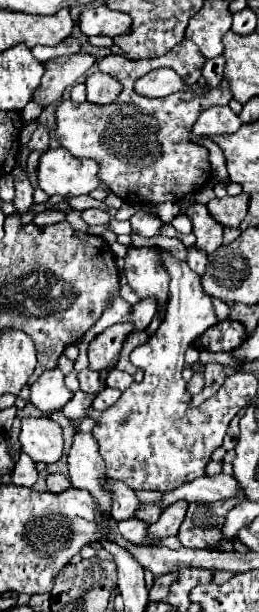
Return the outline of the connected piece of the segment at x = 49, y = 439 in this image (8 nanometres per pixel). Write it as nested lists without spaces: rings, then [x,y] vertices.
[[[23,418],[19,442],[35,462],[57,462],[63,452],[61,426],[51,418]]]

